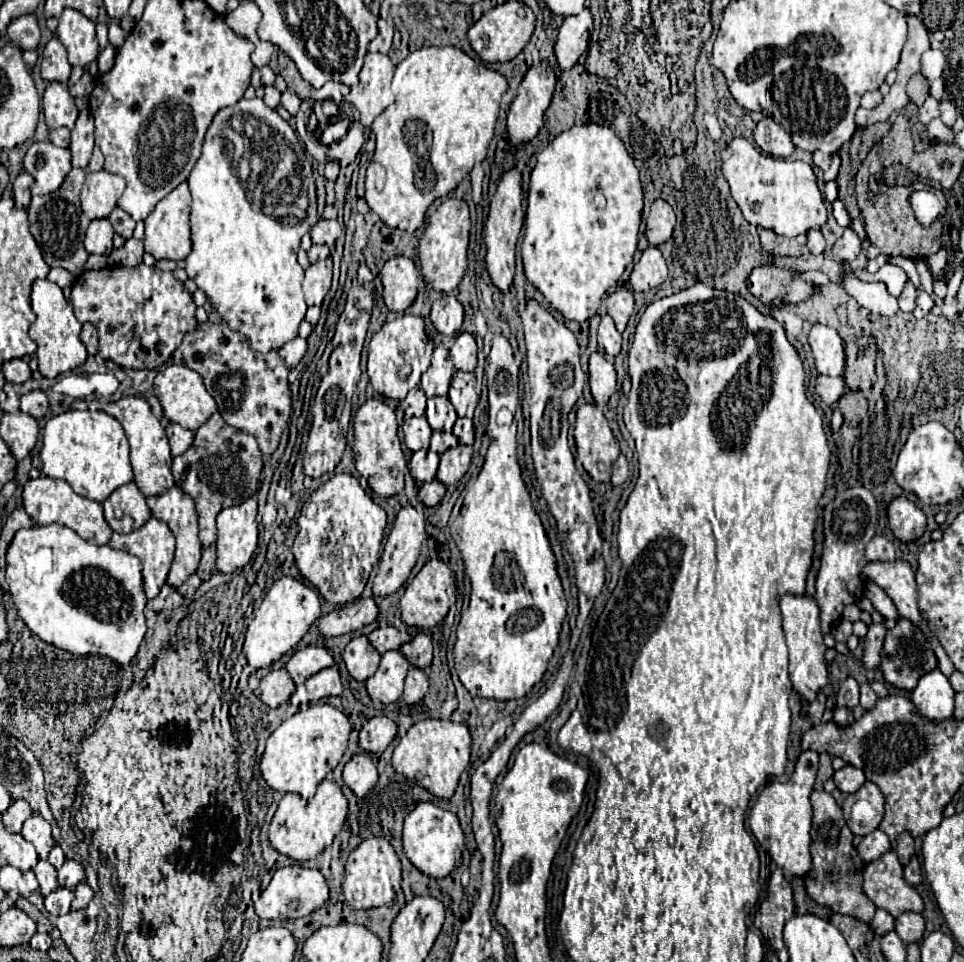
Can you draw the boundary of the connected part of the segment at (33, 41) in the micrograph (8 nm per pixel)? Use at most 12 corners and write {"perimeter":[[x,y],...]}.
{"perimeter":[[35,15],[15,17],[7,27],[11,43],[35,49],[41,35]]}

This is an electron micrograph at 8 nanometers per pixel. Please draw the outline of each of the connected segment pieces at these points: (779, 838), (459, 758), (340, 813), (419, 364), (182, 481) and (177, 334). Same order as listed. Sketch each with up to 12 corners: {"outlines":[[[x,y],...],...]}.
{"outlines":[[[817,753],[749,811],[757,843],[787,879],[811,869],[809,795]],[[423,719],[393,767],[449,799],[469,765],[467,725]],[[325,779],[315,797],[283,795],[269,825],[281,855],[315,859],[347,819]],[[403,313],[369,343],[367,373],[405,399],[431,365],[421,317]],[[217,411],[175,457],[175,483],[197,503],[199,539],[259,489],[253,435]],[[107,267],[69,303],[99,355],[157,369],[197,325],[171,271]]]}

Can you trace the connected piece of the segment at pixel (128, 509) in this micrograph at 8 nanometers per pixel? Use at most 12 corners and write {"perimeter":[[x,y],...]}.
{"perimeter":[[133,481],[105,499],[105,521],[131,533],[151,519],[145,495]]}

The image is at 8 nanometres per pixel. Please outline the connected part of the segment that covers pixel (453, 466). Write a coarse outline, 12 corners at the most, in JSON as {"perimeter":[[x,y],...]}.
{"perimeter":[[457,445],[441,455],[437,479],[459,481],[471,465],[472,446]]}

